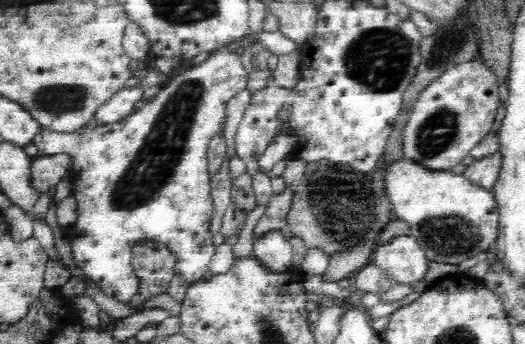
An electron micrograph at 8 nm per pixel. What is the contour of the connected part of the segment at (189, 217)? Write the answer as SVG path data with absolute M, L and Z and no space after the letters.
M230 44L210 51L201 64L188 65L147 104L122 121L99 125L96 129L82 127L76 133L56 133L43 128L42 133L32 141L39 155L66 152L72 156L70 172L75 178L73 196L77 202L77 221L65 229L72 240L72 260L108 297L128 304L137 292L139 280L130 252L130 247L136 241L158 241L171 247L177 256L176 275L188 285L202 280L214 261L217 247L209 230L214 205L206 152L209 141L221 132L227 103L248 87L248 72L241 62L241 56L236 49L230 48Z

